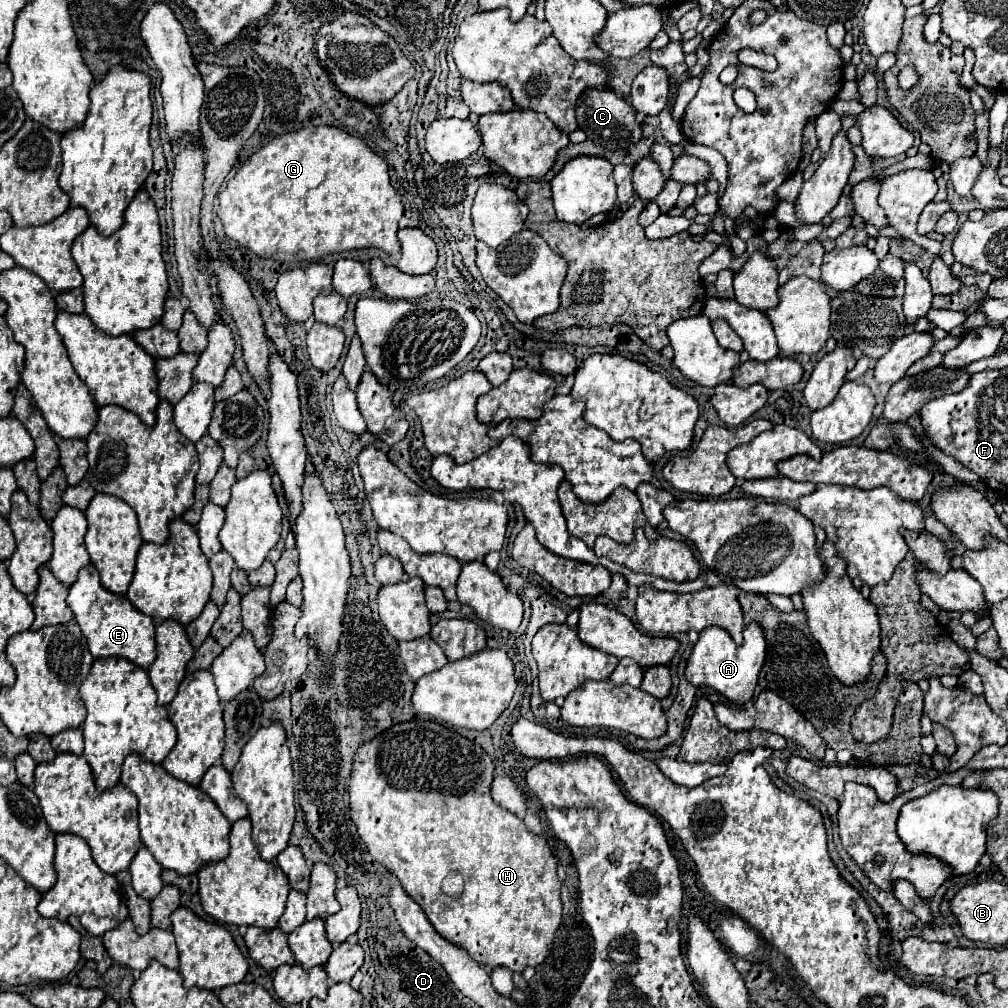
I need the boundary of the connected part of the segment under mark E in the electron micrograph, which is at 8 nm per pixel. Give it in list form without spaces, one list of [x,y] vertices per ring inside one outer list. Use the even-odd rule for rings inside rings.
[[[90,563],[88,567],[80,569],[76,583],[70,585],[68,607],[74,613],[76,623],[80,625],[82,633],[88,639],[88,647],[96,659],[100,657],[124,657],[136,663],[142,669],[148,669],[156,659],[156,643],[154,643],[154,621],[140,613],[132,603],[128,603],[126,595],[116,595],[100,583],[96,567]]]

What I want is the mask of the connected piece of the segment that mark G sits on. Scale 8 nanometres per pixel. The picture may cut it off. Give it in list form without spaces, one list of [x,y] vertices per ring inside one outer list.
[[[322,125],[316,129],[286,133],[246,159],[220,193],[218,215],[230,239],[264,259],[292,263],[318,261],[326,255],[366,247],[376,247],[388,255],[394,255],[400,251],[396,233],[404,207],[398,193],[390,185],[386,161],[378,157],[362,139],[352,137],[342,129]]]

